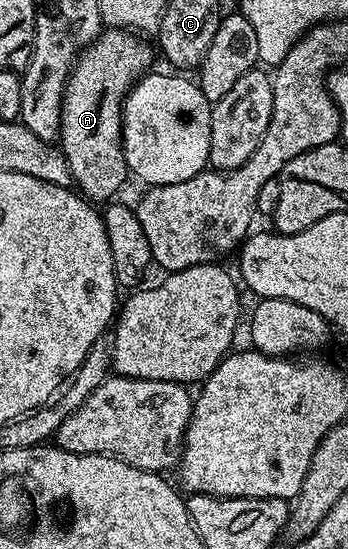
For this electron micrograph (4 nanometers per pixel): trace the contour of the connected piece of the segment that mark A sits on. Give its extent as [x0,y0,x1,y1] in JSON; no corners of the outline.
[60,29,156,205]

